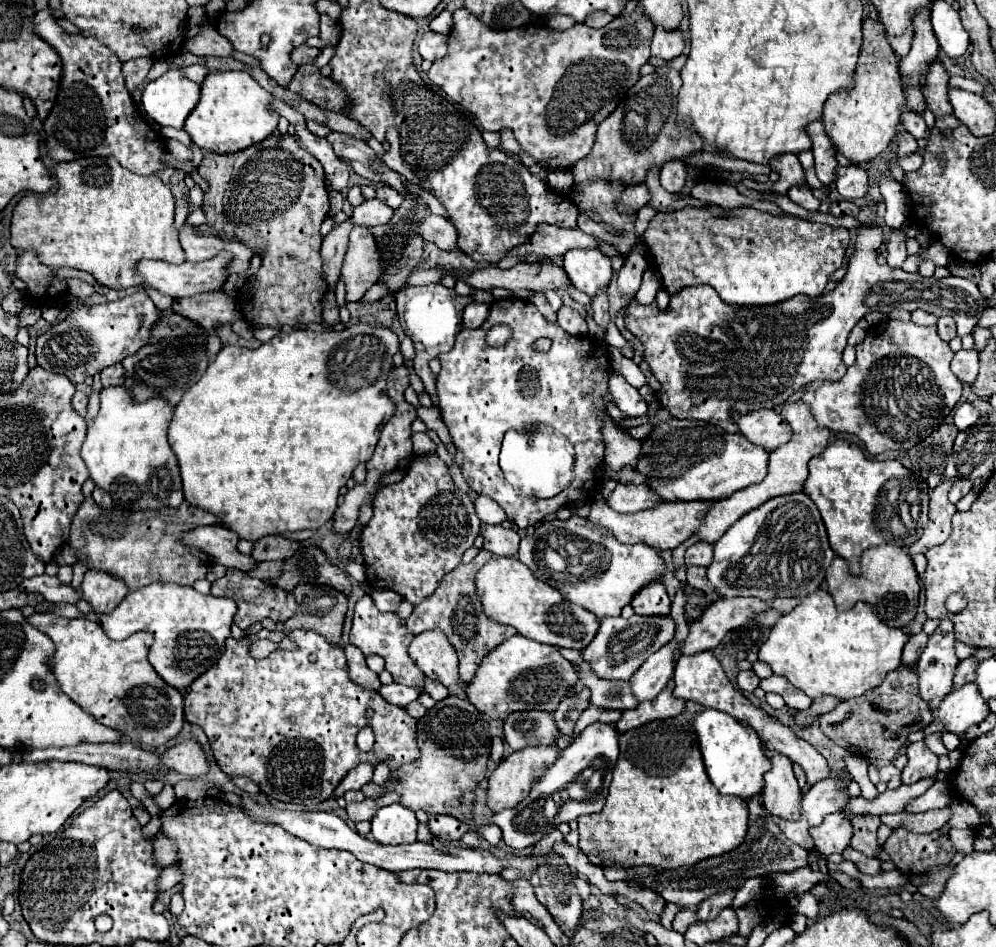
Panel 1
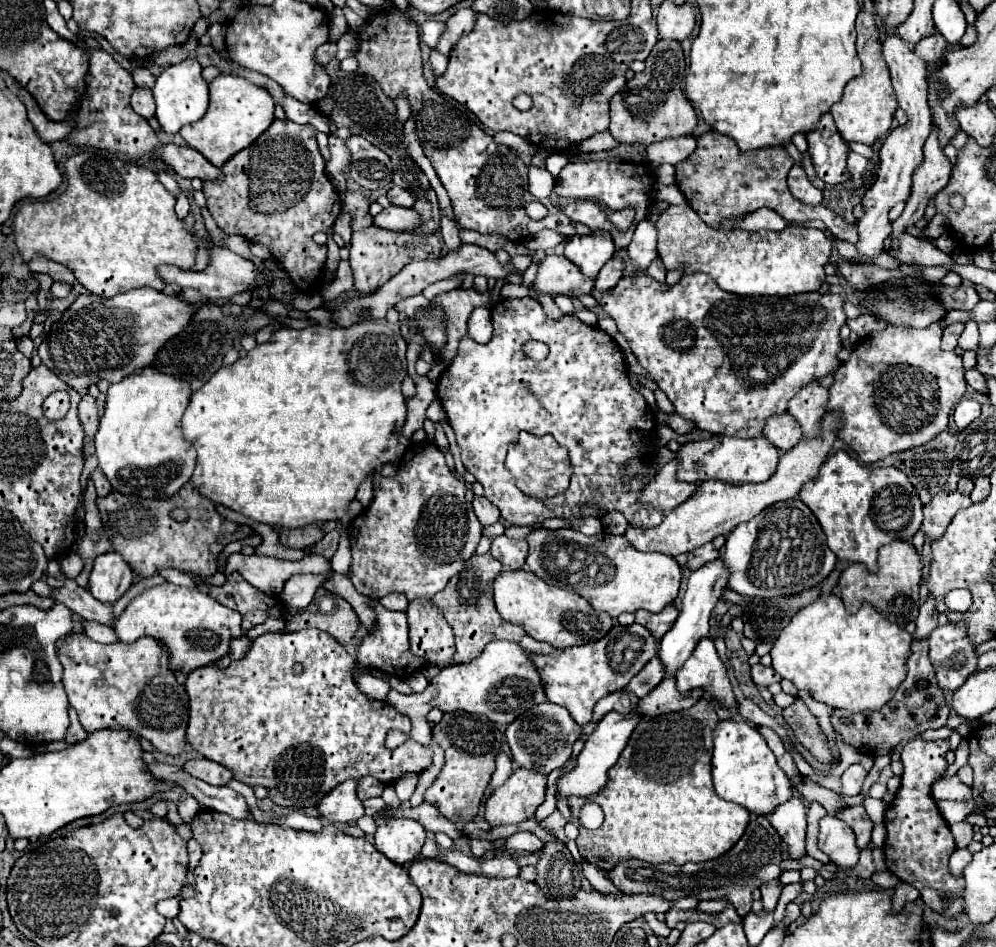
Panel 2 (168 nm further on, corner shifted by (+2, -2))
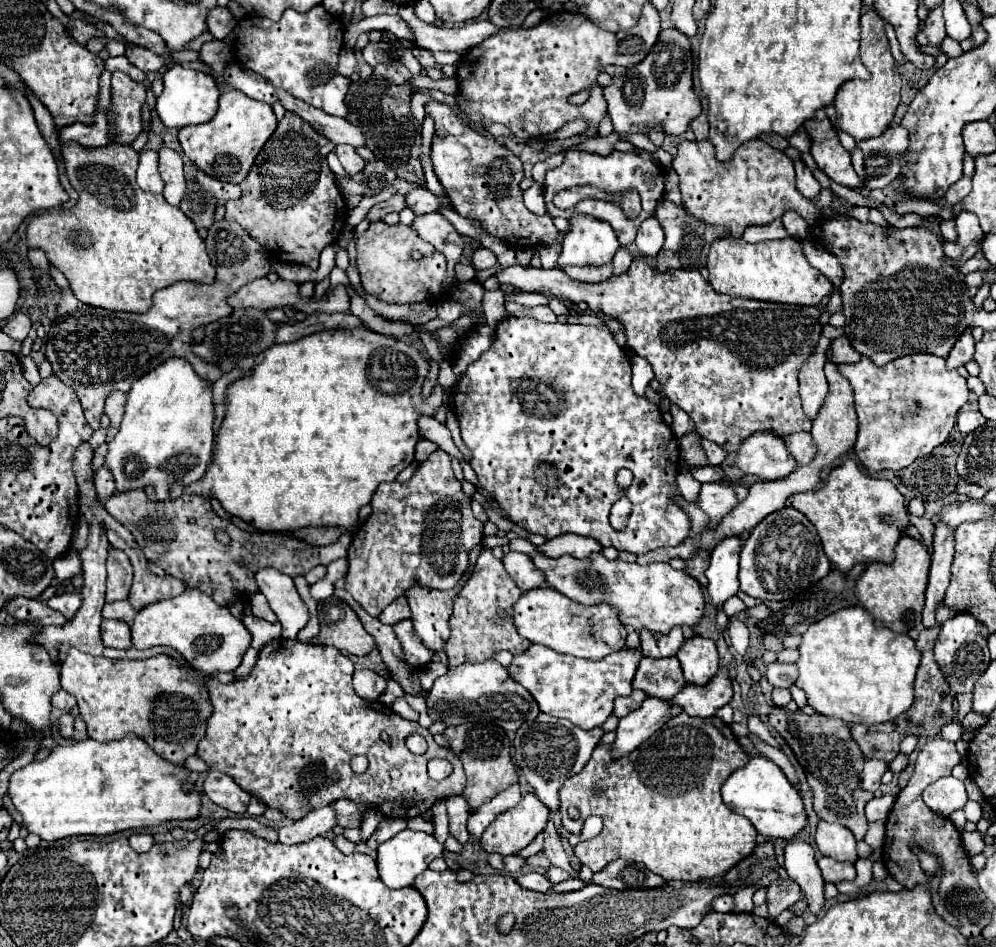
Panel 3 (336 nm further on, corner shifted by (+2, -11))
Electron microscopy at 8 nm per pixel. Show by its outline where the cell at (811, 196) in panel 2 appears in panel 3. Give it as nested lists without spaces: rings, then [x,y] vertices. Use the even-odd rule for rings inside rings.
[[[795,161],[795,171],[797,171],[797,191],[801,191],[801,195],[805,195],[807,199],[813,199],[821,189],[819,181],[813,177],[813,173],[807,169],[803,161]]]

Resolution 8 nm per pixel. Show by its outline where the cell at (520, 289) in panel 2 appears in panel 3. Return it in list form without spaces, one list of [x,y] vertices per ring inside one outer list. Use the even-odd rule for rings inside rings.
[[[573,215],[569,231],[563,235],[559,267],[567,265],[605,265],[619,249],[613,227],[591,215]]]

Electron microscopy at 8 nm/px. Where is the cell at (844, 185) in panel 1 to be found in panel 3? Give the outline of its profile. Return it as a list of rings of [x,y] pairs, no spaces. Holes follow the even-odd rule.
[[[889,125],[879,137],[863,139],[857,143],[853,157],[853,167],[865,185],[885,187],[897,179],[901,165],[899,155],[909,147],[907,129],[903,125]],[[883,171],[887,171],[887,181],[883,183]]]

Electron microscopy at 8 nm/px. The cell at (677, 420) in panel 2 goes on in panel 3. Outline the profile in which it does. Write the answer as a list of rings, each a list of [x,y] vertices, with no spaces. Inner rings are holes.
[[[705,441],[703,443],[703,451],[705,451],[707,459],[709,459],[709,465],[715,465],[715,467],[721,465],[725,461],[725,457],[727,457],[727,453],[719,445],[715,445],[711,441]]]

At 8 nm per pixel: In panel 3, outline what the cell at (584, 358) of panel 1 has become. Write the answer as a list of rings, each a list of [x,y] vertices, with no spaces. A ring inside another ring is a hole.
[[[507,317],[503,319],[497,329],[495,329],[495,339],[491,343],[491,347],[475,361],[467,367],[465,375],[461,375],[461,379],[457,381],[457,385],[451,389],[453,391],[453,411],[457,415],[459,427],[461,427],[461,437],[463,443],[467,445],[467,449],[471,449],[473,453],[473,461],[471,467],[477,473],[479,485],[483,489],[487,489],[497,503],[501,505],[503,511],[507,511],[513,519],[513,523],[517,523],[521,529],[529,531],[529,533],[537,533],[541,537],[545,537],[547,541],[563,535],[563,533],[575,533],[575,535],[583,535],[583,537],[591,537],[595,541],[599,541],[603,547],[615,547],[619,551],[629,551],[633,555],[641,555],[641,553],[649,553],[653,549],[671,545],[677,547],[681,545],[689,531],[691,531],[691,519],[687,517],[687,513],[683,511],[683,507],[679,507],[673,499],[671,493],[677,493],[677,473],[679,473],[679,443],[677,437],[673,435],[671,427],[667,427],[667,423],[663,421],[661,409],[659,405],[647,401],[645,397],[639,397],[633,393],[631,387],[631,361],[627,357],[627,353],[617,345],[613,331],[607,325],[569,325],[569,323],[541,323],[533,317]],[[541,463],[551,463],[555,467],[555,471],[545,473],[545,481],[547,483],[539,483],[535,477],[535,471]],[[619,469],[629,469],[633,471],[633,483],[627,489],[621,489],[615,481],[615,475]],[[497,471],[503,471],[507,475],[507,481],[499,481],[495,475]],[[621,497],[627,497],[633,505],[629,523],[623,531],[613,531],[613,527],[609,525],[609,509],[615,501],[619,501]]]

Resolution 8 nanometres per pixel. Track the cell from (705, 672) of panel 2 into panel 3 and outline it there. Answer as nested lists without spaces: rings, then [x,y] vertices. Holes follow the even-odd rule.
[[[689,637],[677,653],[687,683],[705,685],[719,669],[717,645],[705,637]]]

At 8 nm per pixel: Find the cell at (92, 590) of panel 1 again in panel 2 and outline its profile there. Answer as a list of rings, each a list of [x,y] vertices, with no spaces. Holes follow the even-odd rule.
[[[107,552],[95,558],[89,576],[89,592],[99,602],[113,604],[127,592],[131,584],[133,584],[133,572],[119,554]]]

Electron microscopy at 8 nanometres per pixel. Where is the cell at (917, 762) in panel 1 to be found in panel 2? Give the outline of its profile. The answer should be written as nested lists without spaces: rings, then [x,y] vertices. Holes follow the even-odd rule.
[[[915,738],[903,746],[901,762],[905,766],[905,772],[901,776],[901,788],[885,814],[887,842],[883,846],[883,852],[889,872],[893,872],[903,882],[915,886],[929,908],[941,912],[943,916],[955,916],[963,910],[961,902],[963,878],[961,876],[955,878],[947,870],[947,860],[955,850],[955,842],[949,832],[949,824],[939,814],[935,800],[931,796],[933,780],[937,780],[947,768],[945,762],[947,750],[949,750],[947,740],[925,742],[921,738]]]

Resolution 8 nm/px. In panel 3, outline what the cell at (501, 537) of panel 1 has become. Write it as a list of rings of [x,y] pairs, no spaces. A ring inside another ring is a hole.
[[[509,551],[503,557],[503,565],[523,593],[527,593],[529,589],[537,589],[537,587],[545,585],[545,575],[533,565],[533,561],[525,553]]]

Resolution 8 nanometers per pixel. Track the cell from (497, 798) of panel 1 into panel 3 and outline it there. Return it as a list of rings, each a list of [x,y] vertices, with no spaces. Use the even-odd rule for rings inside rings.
[[[529,793],[513,811],[505,811],[505,815],[487,827],[481,845],[487,853],[515,855],[545,829],[547,821],[549,809],[537,799],[537,795]]]

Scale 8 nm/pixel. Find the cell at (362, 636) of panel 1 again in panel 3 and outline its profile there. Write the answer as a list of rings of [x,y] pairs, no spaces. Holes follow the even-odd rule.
[[[407,619],[407,621],[401,621],[397,625],[393,625],[401,645],[403,645],[403,651],[405,651],[405,661],[413,667],[421,667],[421,665],[427,665],[433,657],[433,651],[427,649],[423,645],[423,641],[417,637],[417,633],[413,631],[413,623]]]

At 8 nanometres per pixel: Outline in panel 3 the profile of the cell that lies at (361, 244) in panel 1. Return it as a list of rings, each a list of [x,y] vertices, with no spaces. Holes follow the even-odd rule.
[[[373,221],[369,229],[357,239],[357,267],[361,273],[361,285],[365,293],[377,297],[379,301],[385,303],[397,303],[397,305],[409,305],[409,303],[441,303],[449,299],[449,295],[443,291],[443,283],[447,281],[447,261],[445,255],[435,251],[429,243],[425,243],[413,227],[407,225],[387,225],[385,221]],[[421,251],[425,257],[423,259],[413,259],[411,253]]]

